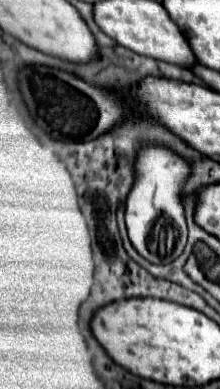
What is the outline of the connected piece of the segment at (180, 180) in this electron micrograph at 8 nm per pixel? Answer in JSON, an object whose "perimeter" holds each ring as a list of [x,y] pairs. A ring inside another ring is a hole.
{"perimeter":[[[145,144],[135,156],[135,180],[125,202],[125,224],[133,248],[153,264],[169,264],[181,256],[187,242],[183,186],[191,176],[191,162],[161,144]]]}

